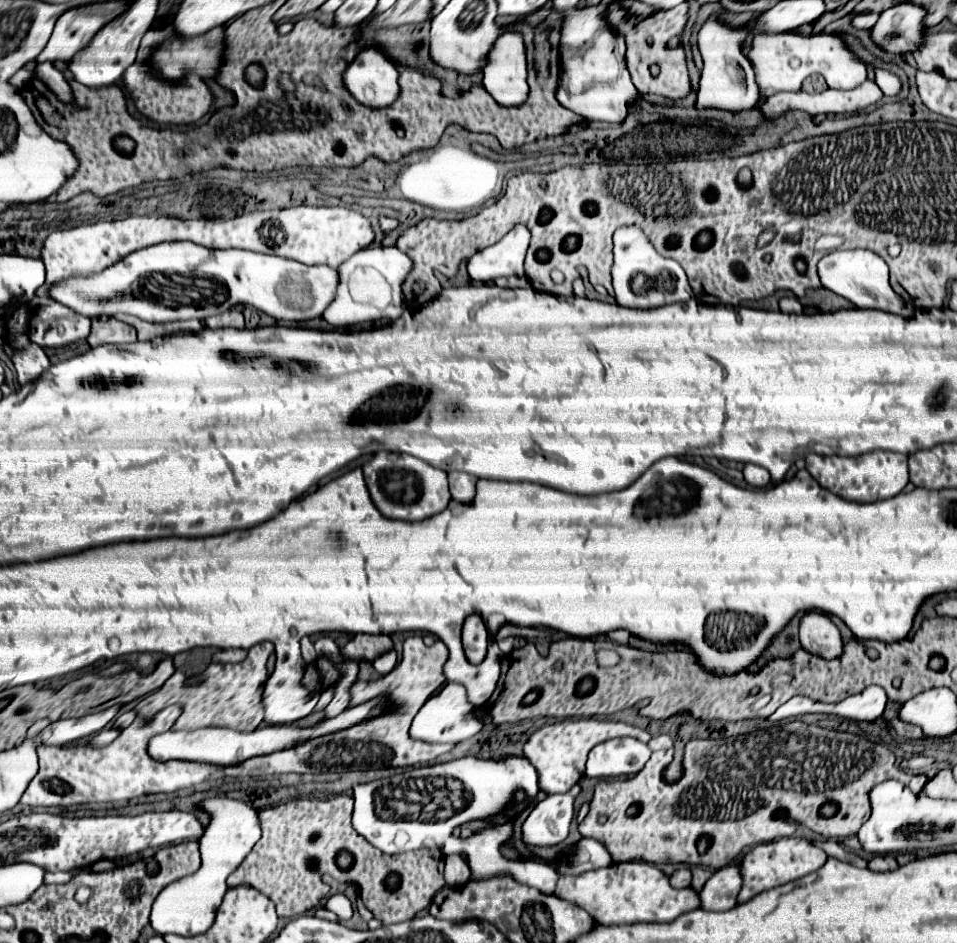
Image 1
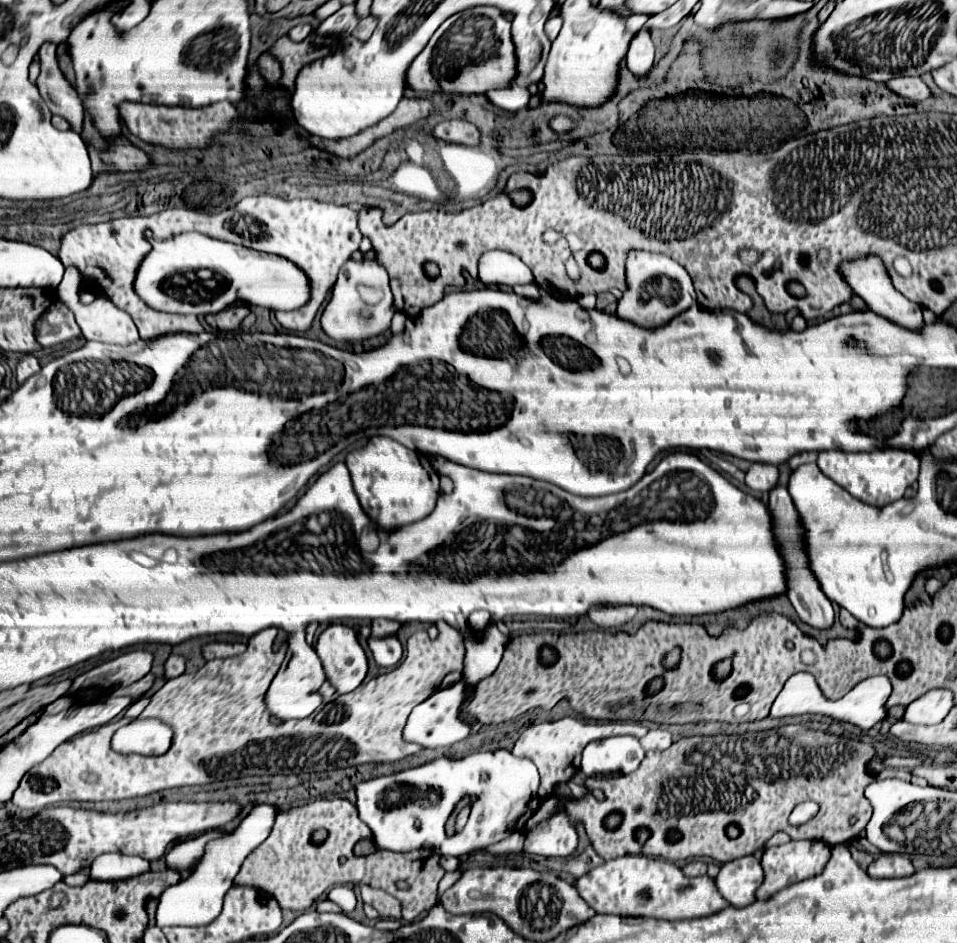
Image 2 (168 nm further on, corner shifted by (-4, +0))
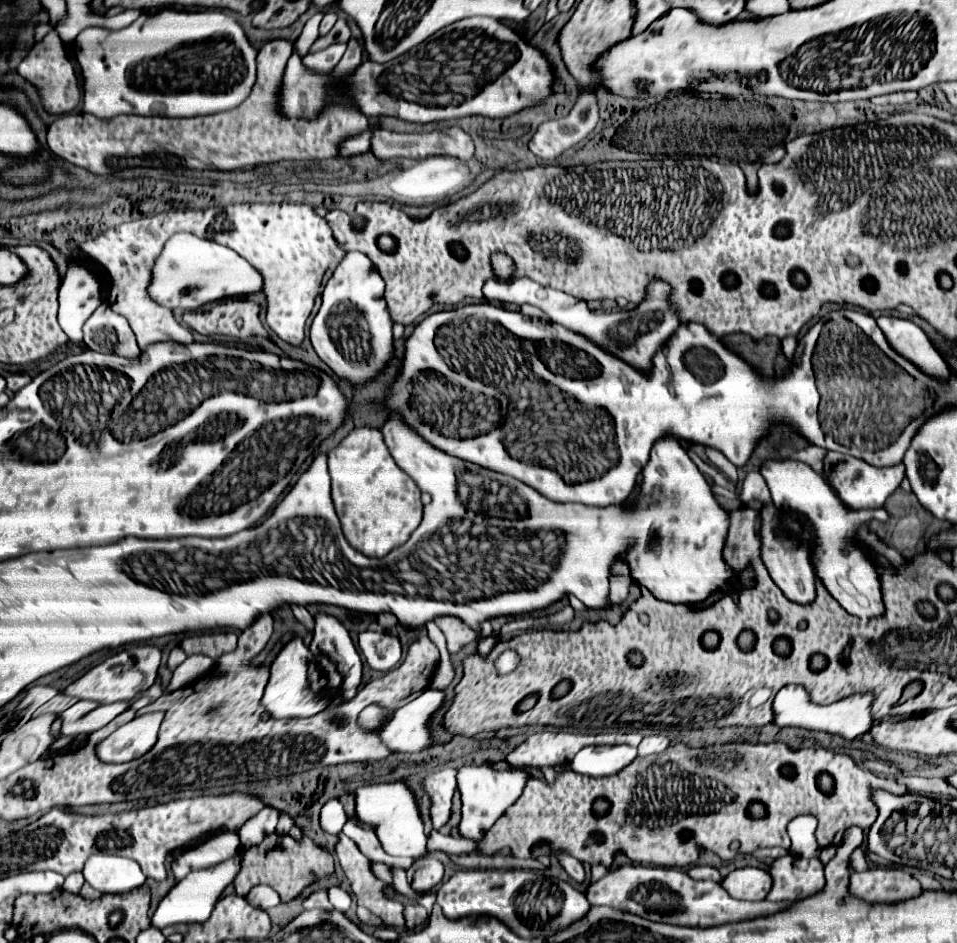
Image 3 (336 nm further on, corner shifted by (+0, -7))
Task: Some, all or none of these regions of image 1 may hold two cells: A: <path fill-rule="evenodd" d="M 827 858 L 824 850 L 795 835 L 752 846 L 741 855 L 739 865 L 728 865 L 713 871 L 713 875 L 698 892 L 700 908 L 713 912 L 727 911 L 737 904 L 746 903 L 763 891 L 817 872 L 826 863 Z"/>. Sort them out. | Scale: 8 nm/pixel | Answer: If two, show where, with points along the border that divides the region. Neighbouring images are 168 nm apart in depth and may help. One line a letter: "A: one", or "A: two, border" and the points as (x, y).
A: two, border (738, 865), (741, 877), (739, 892), (736, 896), (738, 903)

